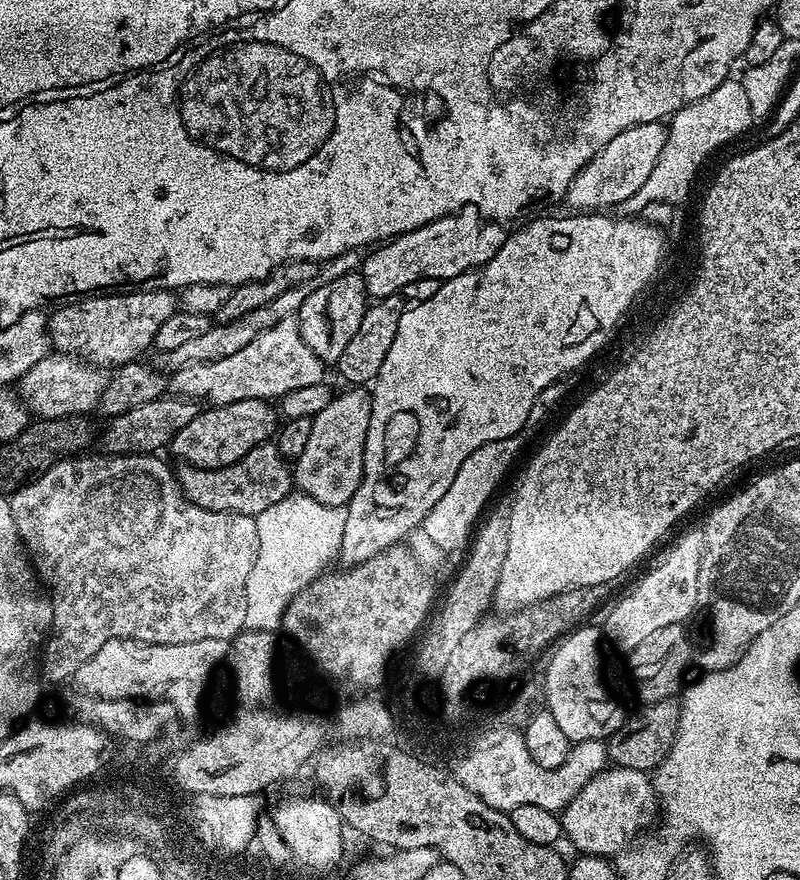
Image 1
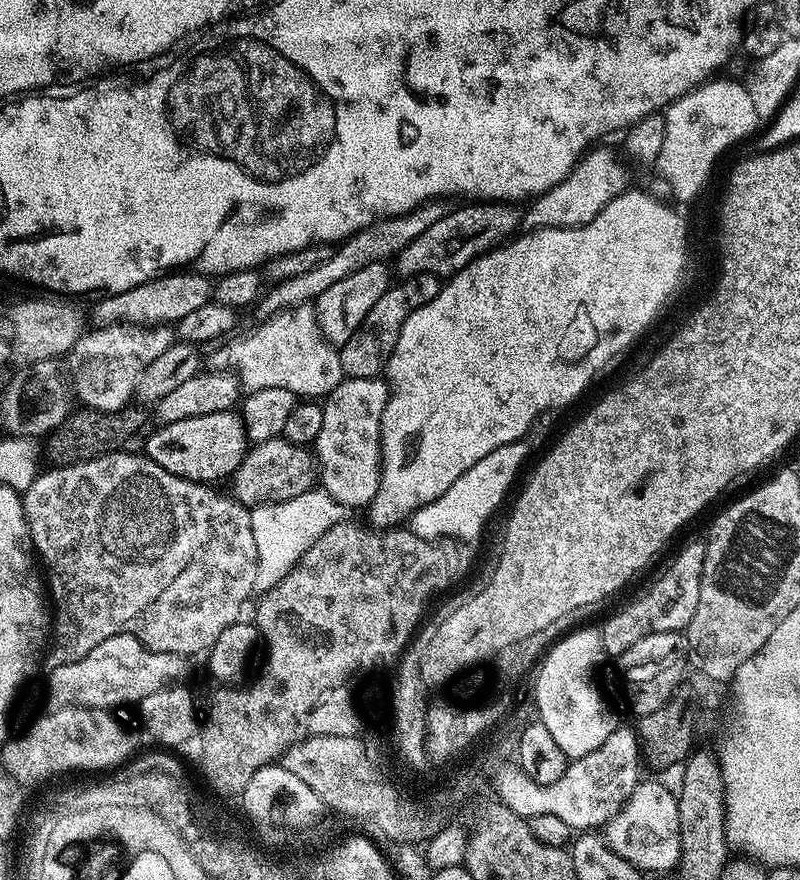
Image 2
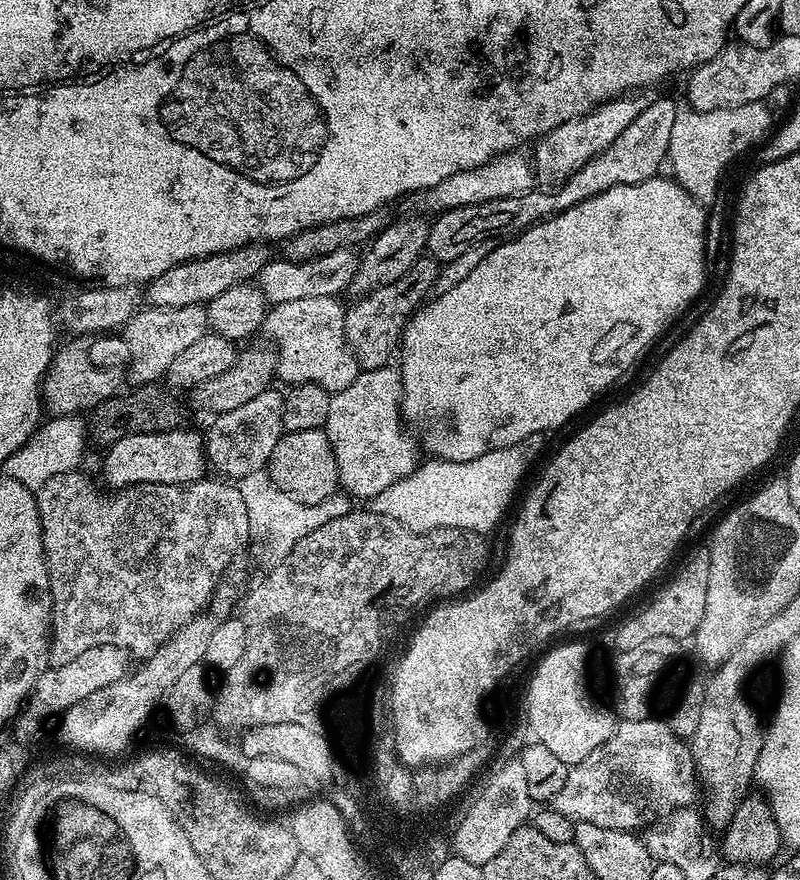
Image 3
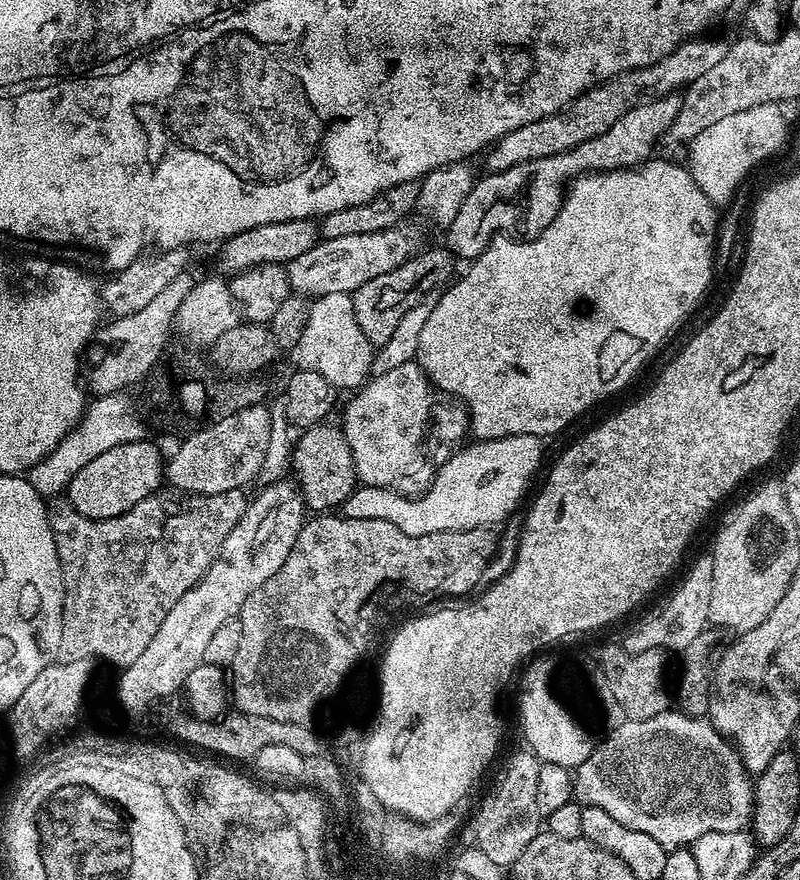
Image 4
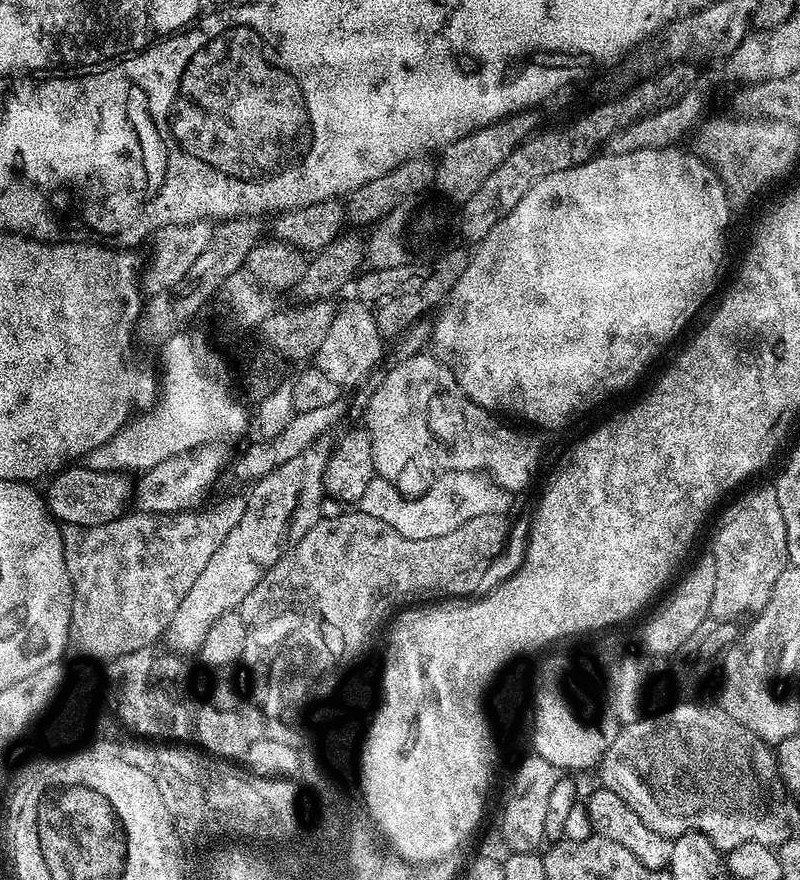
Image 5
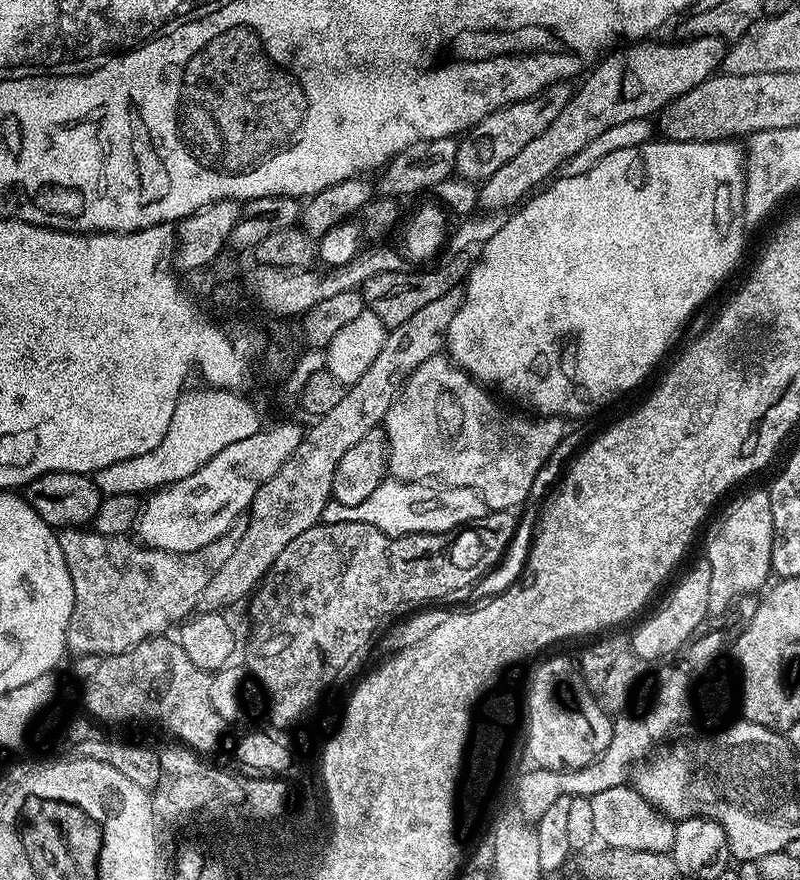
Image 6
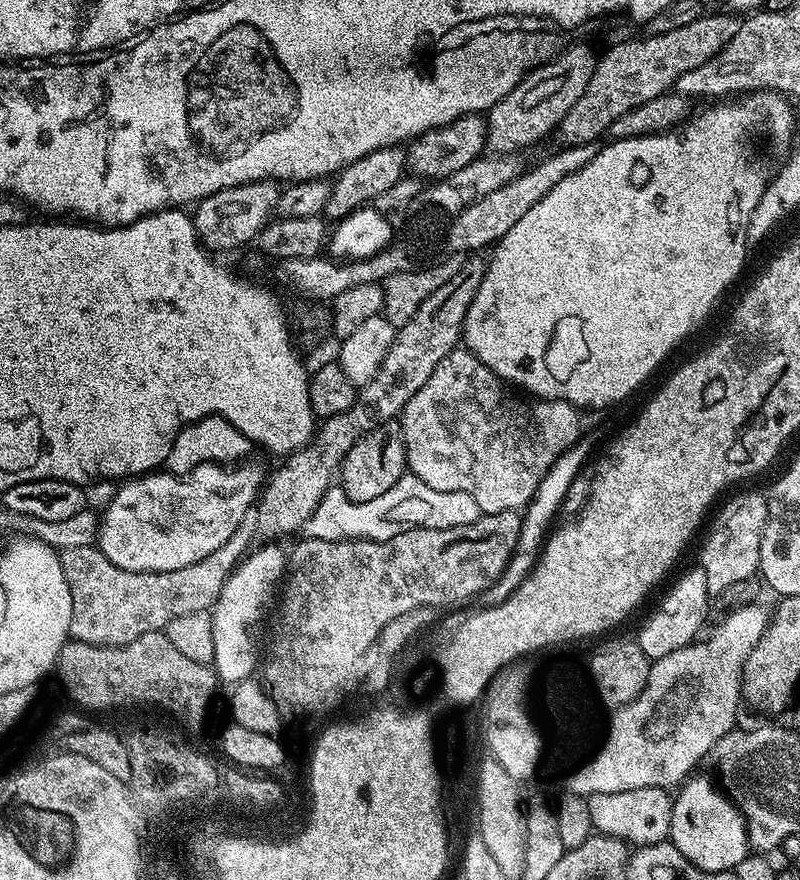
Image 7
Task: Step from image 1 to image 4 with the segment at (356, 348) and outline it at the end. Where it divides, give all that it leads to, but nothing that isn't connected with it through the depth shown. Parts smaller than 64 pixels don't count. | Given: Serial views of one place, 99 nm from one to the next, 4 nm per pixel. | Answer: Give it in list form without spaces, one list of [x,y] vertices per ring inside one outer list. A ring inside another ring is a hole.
[[[447,247],[428,248],[425,252],[419,252],[411,255],[404,265],[400,265],[388,273],[379,274],[376,278],[371,278],[362,286],[358,286],[351,294],[358,326],[362,326],[362,334],[366,334],[366,338],[370,338],[373,346],[390,342],[398,321],[409,310],[414,310],[414,306],[418,306],[418,302],[422,302],[422,298],[426,298],[426,294],[430,294],[430,290],[443,289],[453,279],[454,257]]]

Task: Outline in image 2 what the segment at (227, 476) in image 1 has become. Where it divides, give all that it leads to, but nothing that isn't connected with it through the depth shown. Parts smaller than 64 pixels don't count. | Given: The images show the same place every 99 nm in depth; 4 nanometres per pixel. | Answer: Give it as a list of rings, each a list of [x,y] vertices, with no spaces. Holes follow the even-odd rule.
[[[277,438],[255,443],[245,451],[238,470],[230,477],[230,495],[240,504],[259,506],[265,502],[292,500],[304,492],[313,491],[317,480],[318,469],[313,453],[307,447]]]

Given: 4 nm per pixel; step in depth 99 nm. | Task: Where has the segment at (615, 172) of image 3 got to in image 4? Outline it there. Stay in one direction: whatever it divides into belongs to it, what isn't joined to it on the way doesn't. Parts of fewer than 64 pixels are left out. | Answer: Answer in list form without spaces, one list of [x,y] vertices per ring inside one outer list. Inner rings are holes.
[[[669,94],[652,104],[629,108],[626,114],[622,114],[622,118],[618,118],[618,122],[614,122],[614,126],[610,126],[610,130],[606,130],[598,138],[590,138],[586,142],[582,142],[562,154],[554,154],[550,158],[538,158],[530,162],[522,162],[518,166],[510,166],[510,170],[484,174],[481,180],[479,177],[473,183],[466,202],[462,202],[462,210],[458,210],[458,214],[454,214],[454,222],[450,222],[450,226],[446,230],[448,251],[452,253],[453,257],[460,259],[461,256],[464,262],[471,262],[483,254],[486,246],[495,236],[501,235],[505,230],[512,230],[508,228],[520,228],[519,235],[524,238],[539,236],[542,230],[546,230],[546,226],[550,226],[550,222],[554,222],[554,218],[560,212],[560,205],[564,202],[566,185],[576,177],[593,172],[614,172],[634,168],[649,159],[655,153],[652,151],[655,150],[656,143],[667,137],[674,118],[678,118],[680,102],[679,95]],[[527,184],[532,184],[532,192],[530,189],[524,188]]]

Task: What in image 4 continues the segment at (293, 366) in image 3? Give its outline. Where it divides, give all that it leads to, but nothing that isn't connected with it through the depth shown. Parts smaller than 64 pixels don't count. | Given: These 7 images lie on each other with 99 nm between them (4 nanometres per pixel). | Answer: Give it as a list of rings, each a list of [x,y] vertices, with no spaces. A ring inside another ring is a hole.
[[[338,293],[317,296],[307,307],[308,314],[303,327],[301,327],[299,340],[294,345],[296,356],[300,359],[299,367],[314,370],[314,374],[322,374],[322,378],[326,378],[326,382],[330,382],[337,390],[359,389],[372,376],[374,346],[370,342],[370,338],[366,338],[366,334],[362,334],[362,326],[358,326],[358,318],[354,312],[351,295]]]

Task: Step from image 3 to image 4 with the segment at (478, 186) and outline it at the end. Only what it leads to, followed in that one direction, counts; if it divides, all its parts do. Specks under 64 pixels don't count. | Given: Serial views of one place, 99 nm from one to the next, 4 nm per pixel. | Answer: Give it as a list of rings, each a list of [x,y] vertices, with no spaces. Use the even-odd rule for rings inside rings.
[[[700,34],[695,38],[683,40],[673,52],[666,54],[666,58],[654,60],[650,66],[619,72],[603,84],[589,88],[552,116],[543,116],[538,122],[530,122],[530,126],[518,126],[518,130],[500,137],[487,151],[483,157],[487,167],[485,169],[489,173],[501,172],[510,170],[510,166],[518,166],[522,162],[562,154],[610,130],[610,126],[614,126],[614,122],[618,122],[618,118],[622,118],[622,114],[626,114],[629,108],[652,104],[664,96],[679,93],[698,78],[702,78],[702,74],[706,74],[706,70],[711,70],[717,62],[722,62],[722,58],[726,58],[729,41],[708,35]]]

